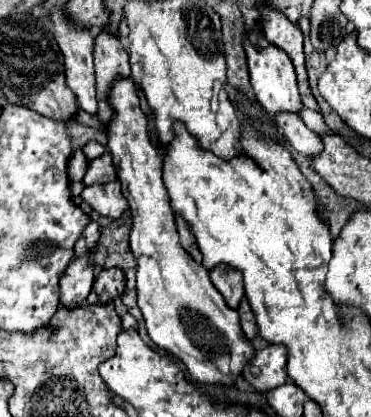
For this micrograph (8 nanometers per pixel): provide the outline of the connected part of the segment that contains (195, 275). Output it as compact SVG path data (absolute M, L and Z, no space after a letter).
M104 30L96 34L94 66L98 118L104 126L108 124L108 150L112 154L112 160L116 160L118 180L122 182L122 192L130 202L134 220L130 246L138 262L138 306L144 314L148 336L158 348L180 358L194 382L200 382L204 386L214 386L218 382L232 386L242 368L254 356L254 348L242 334L238 312L230 310L224 302L224 296L212 286L208 270L202 264L196 264L192 256L180 248L174 212L170 208L170 198L162 182L160 152L156 152L156 146L150 142L148 120L140 110L136 84L132 78L116 78L130 76L128 52L122 48L116 34Z

